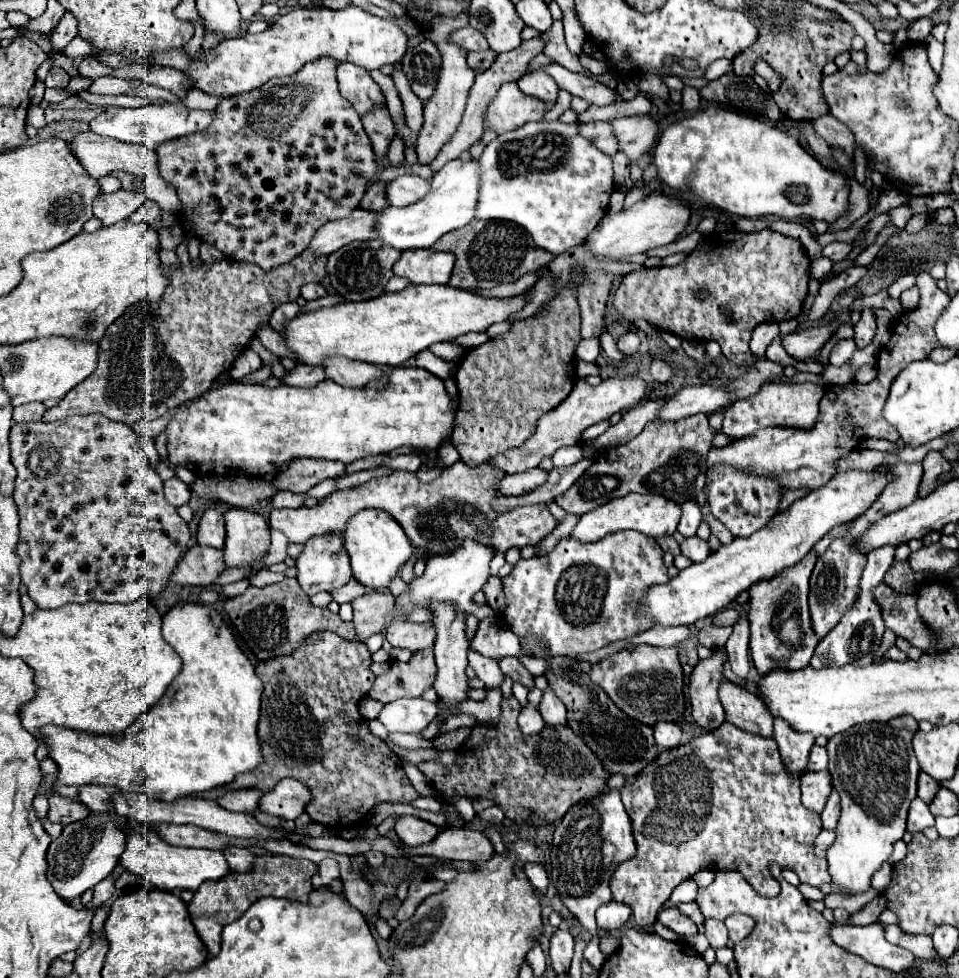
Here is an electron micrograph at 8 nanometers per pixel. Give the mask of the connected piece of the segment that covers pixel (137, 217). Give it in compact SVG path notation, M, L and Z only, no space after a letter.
M146 199L138 211L132 213L129 221L132 223L148 223L150 227L156 229L158 225L158 217L160 217L160 207L156 203L152 203L150 199Z

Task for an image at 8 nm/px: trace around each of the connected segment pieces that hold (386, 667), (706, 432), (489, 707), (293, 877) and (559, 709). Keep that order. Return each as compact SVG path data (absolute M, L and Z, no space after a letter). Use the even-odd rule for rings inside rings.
M422 649L408 663L372 663L372 673L376 675L376 683L370 689L370 697L390 703L400 697L420 697L430 689L436 679L436 663L432 649Z
M690 415L680 421L652 421L632 445L624 443L596 455L588 471L566 491L556 503L572 515L584 515L616 497L628 493L658 493L676 503L696 497L706 485L706 455L718 431L708 425L706 415Z
M486 687L486 699L484 701L464 701L462 705L456 707L458 715L470 715L476 719L476 723L482 725L496 725L500 717L500 701L502 701L502 691L500 689L490 689Z
M264 853L260 857L254 859L254 865L248 873L228 873L222 879L210 883L210 885L202 885L196 893L194 899L188 905L190 911L190 919L200 935L200 939L204 941L204 945L208 947L210 955L218 955L220 945L222 945L222 929L236 921L254 901L258 901L260 897L286 897L286 899L308 899L308 893L312 891L312 883L310 877L318 871L318 867L308 861L308 859L294 859L288 855L274 855L274 853Z
M546 689L542 693L542 701L538 705L538 711L548 727L556 727L556 725L566 723L566 707L564 707L564 703L560 703L560 699L554 695L552 689Z

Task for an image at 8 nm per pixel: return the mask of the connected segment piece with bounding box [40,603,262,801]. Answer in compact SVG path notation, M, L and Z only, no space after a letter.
M182 603L182 605L174 605L162 619L162 635L166 639L166 643L170 643L174 647L174 651L182 657L182 671L176 675L176 679L168 685L166 693L162 695L162 699L158 703L154 703L148 711L144 711L136 723L130 725L130 729L122 735L122 737L114 737L114 735L94 735L94 733L84 733L84 731L76 731L76 729L66 729L66 727L56 727L56 725L44 725L40 729L42 735L42 743L48 747L48 757L58 765L58 781L60 783L74 783L76 787L80 785L114 785L124 793L144 793L152 799L164 799L164 801L174 801L178 797L190 795L190 793L202 793L202 791L210 791L214 787L232 783L232 779L238 773L244 771L252 771L260 761L260 739L256 735L256 723L260 717L260 695L262 695L262 681L256 677L254 673L254 665L250 663L250 659L242 653L242 649L238 647L232 631L226 627L226 623L214 621L212 619L212 609L208 605L202 603Z

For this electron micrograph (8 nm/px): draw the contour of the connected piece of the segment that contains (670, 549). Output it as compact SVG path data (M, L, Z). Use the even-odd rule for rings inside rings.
M672 535L658 537L656 541L658 541L658 545L660 545L660 549L662 549L662 551L666 551L666 553L672 553L674 557L676 557L676 555L680 555L680 545L676 543L676 539L674 539Z

